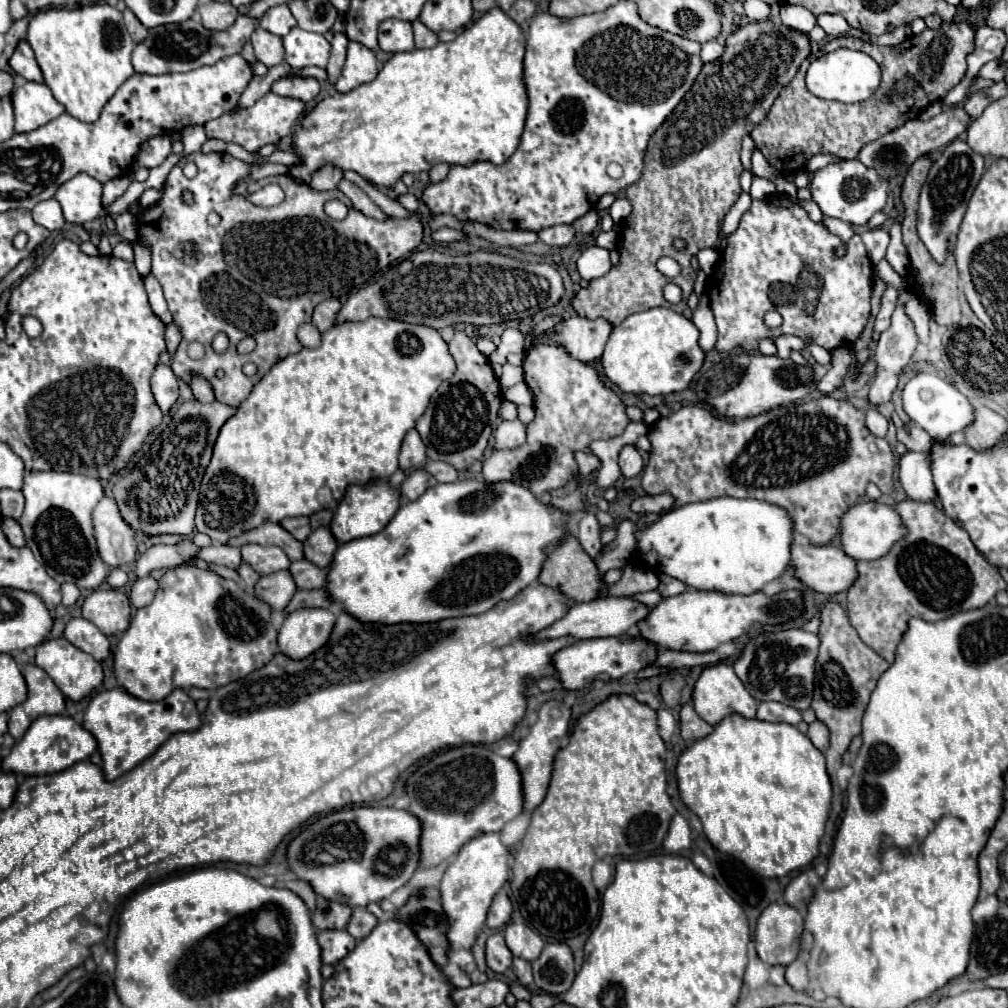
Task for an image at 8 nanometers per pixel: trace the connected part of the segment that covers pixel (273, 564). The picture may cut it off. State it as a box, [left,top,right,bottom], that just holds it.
[242,545,290,575]

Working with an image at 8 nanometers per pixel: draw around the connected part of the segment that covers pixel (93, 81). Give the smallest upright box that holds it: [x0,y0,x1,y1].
[26,3,136,123]

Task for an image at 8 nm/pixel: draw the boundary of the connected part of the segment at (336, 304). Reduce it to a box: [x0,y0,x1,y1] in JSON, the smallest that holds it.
[314,299,340,331]

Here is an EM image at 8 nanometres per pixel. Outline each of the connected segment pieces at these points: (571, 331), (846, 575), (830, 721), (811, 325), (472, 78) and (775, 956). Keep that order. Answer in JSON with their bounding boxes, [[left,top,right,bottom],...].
[[524,317,612,361],[792,543,856,595],[812,601,888,781],[706,197,872,353],[288,7,528,189],[754,903,802,965]]

